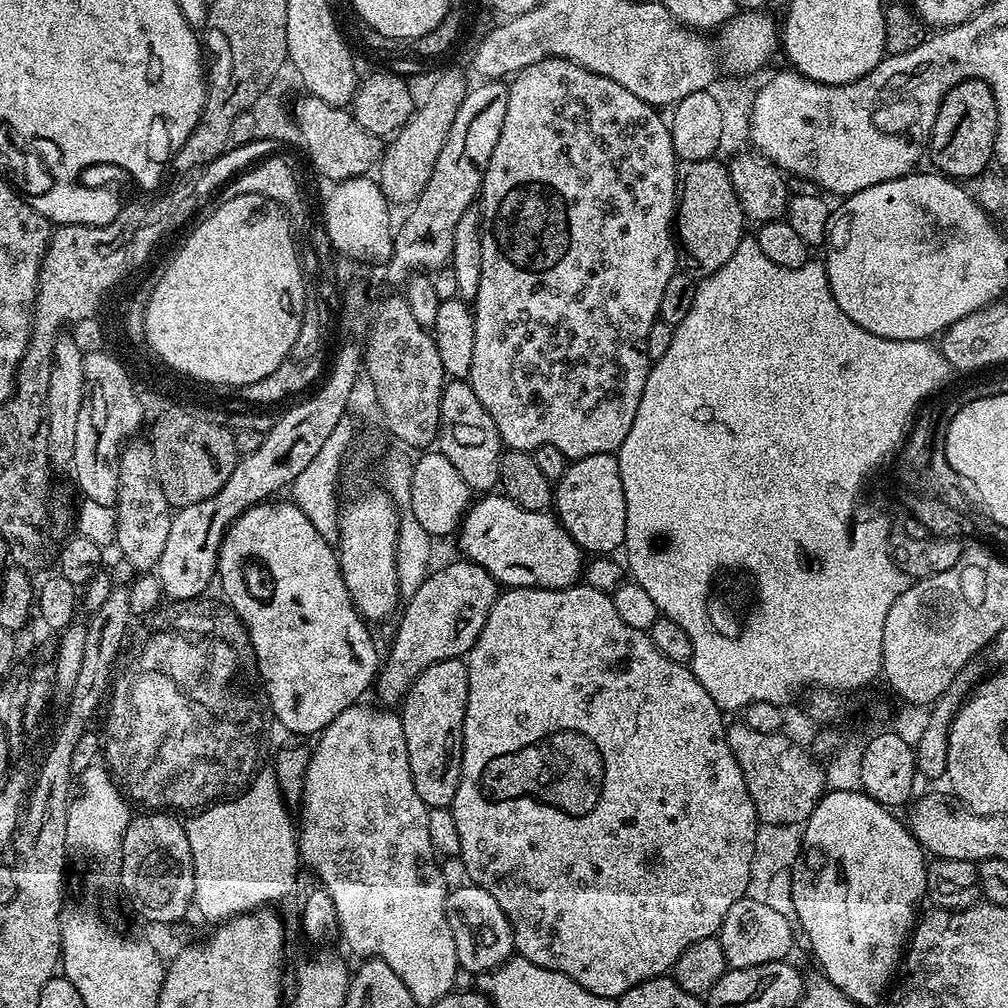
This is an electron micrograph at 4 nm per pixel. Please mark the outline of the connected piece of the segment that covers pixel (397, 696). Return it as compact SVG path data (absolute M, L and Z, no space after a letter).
M456 558L453 564L444 564L440 569L429 571L428 577L414 590L414 594L407 597L402 611L399 613L400 620L395 621L396 633L394 642L386 653L386 659L379 665L379 675L375 679L374 693L384 706L396 706L403 701L408 693L408 688L426 670L426 666L434 666L434 662L443 660L458 660L467 657L468 651L474 646L482 626L486 626L486 618L494 606L498 595L496 579L482 566L478 566L467 558Z

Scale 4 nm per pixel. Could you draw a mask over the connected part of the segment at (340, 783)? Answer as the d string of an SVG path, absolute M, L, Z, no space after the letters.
M355 704L338 714L322 732L319 733L320 741L316 749L311 749L309 764L306 766L304 776L304 791L300 816L298 812L298 843L300 845L300 858L305 869L316 872L316 876L322 888L329 892L334 900L337 910L337 918L340 923L340 936L348 943L352 952L357 952L360 958L379 958L406 982L406 990L414 998L418 1006L430 1006L438 1002L442 997L453 991L458 973L456 963L456 951L454 950L454 934L450 934L450 922L446 922L446 898L448 897L449 885L444 885L444 872L439 868L436 851L432 849L430 842L430 830L426 823L428 817L428 805L418 798L418 790L414 790L414 778L410 774L410 762L406 754L406 734L402 734L402 722L395 711L384 708L370 708Z

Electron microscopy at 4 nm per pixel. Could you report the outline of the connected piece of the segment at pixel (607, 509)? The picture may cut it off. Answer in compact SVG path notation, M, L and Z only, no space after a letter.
M613 453L590 454L581 460L573 460L566 474L554 484L554 515L574 538L574 542L588 554L612 554L623 549L626 538L626 494L622 494L622 478L618 474L618 462Z

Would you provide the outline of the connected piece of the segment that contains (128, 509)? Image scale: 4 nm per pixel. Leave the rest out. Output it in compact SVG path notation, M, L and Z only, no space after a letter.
M133 438L125 443L120 453L120 485L118 498L114 505L116 511L115 547L120 547L119 555L129 560L138 570L155 569L158 558L162 556L162 546L166 546L166 537L170 534L170 522L174 515L172 505L166 502L166 494L162 494L162 482L158 482L158 474L154 470L154 454L152 445L147 439Z

